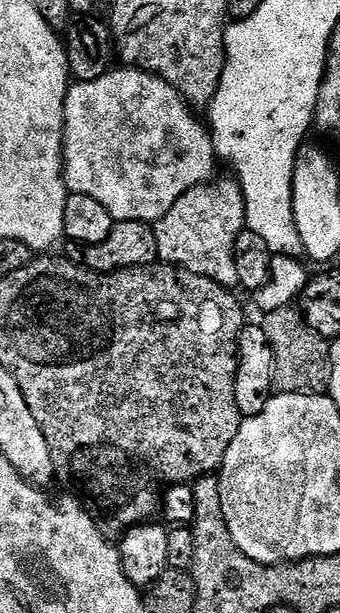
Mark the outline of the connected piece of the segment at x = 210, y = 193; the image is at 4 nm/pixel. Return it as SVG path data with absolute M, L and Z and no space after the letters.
M228 179L202 182L187 190L187 194L167 210L165 217L156 221L155 231L158 261L186 268L191 274L211 278L211 282L219 282L219 286L233 290L241 282L237 269L237 241L246 231L245 200L236 179Z

